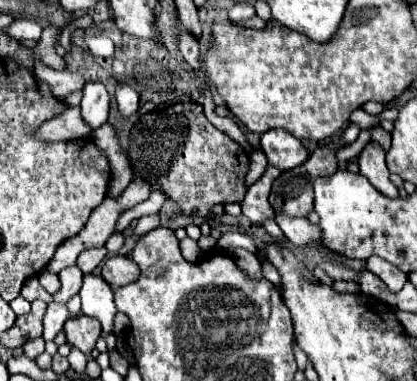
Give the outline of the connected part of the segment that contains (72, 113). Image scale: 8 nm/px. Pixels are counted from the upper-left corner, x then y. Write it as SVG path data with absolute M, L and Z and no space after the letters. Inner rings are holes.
M69 107L59 116L52 118L43 124L37 132L39 140L49 140L49 142L59 142L59 140L71 140L69 136L77 136L77 138L89 138L91 128L87 128L87 124L83 124L80 108Z

